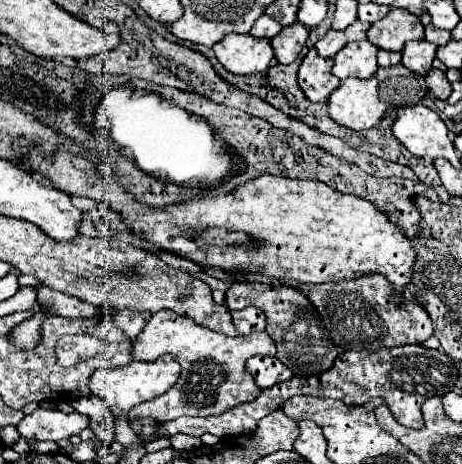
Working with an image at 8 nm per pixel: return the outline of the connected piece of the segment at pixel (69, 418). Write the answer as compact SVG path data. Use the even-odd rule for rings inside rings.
M36 409L26 415L18 425L18 433L36 441L60 441L78 435L90 427L90 419L82 413L64 413L58 409Z

